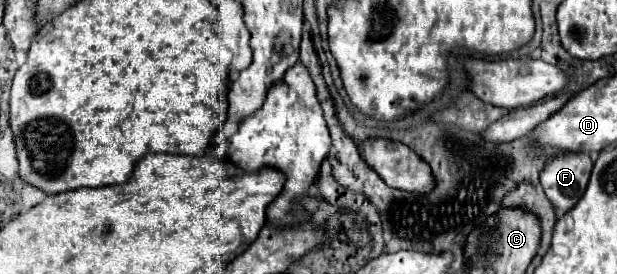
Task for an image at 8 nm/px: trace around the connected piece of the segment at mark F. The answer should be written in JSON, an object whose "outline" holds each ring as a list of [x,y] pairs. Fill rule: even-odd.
{"outline":[[[586,153],[576,157],[550,157],[540,173],[540,183],[554,209],[570,211],[586,191],[592,171],[592,159]]]}

